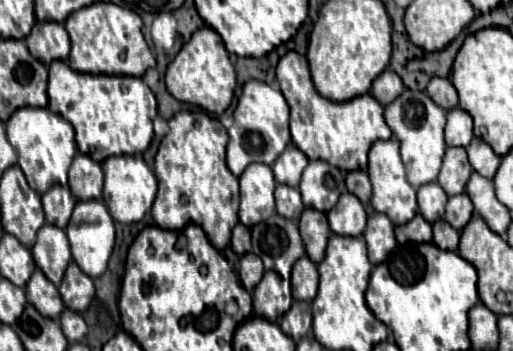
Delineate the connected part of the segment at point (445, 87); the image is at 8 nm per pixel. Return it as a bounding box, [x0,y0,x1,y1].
[427,78,459,110]

